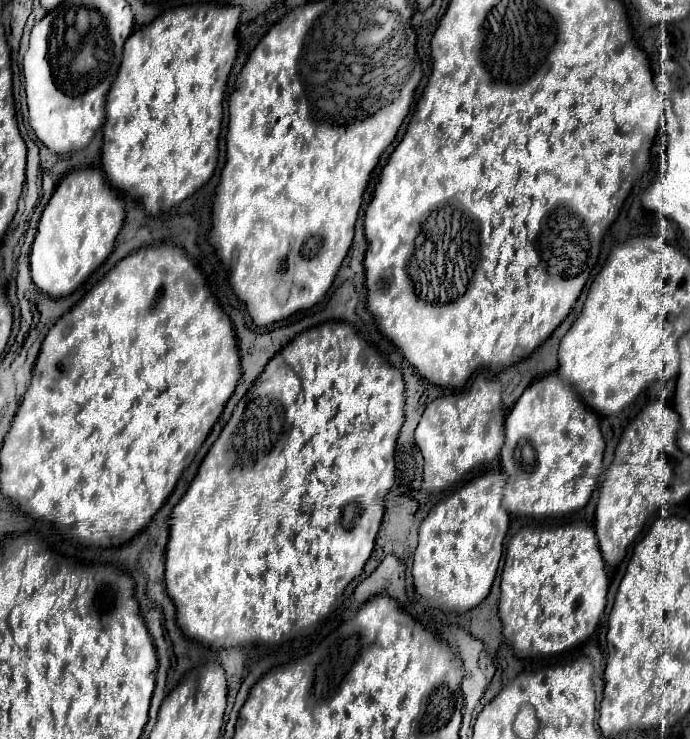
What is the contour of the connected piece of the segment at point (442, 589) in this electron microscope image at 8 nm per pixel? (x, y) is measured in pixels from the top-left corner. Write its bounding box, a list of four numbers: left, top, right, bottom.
[413,472,509,612]

